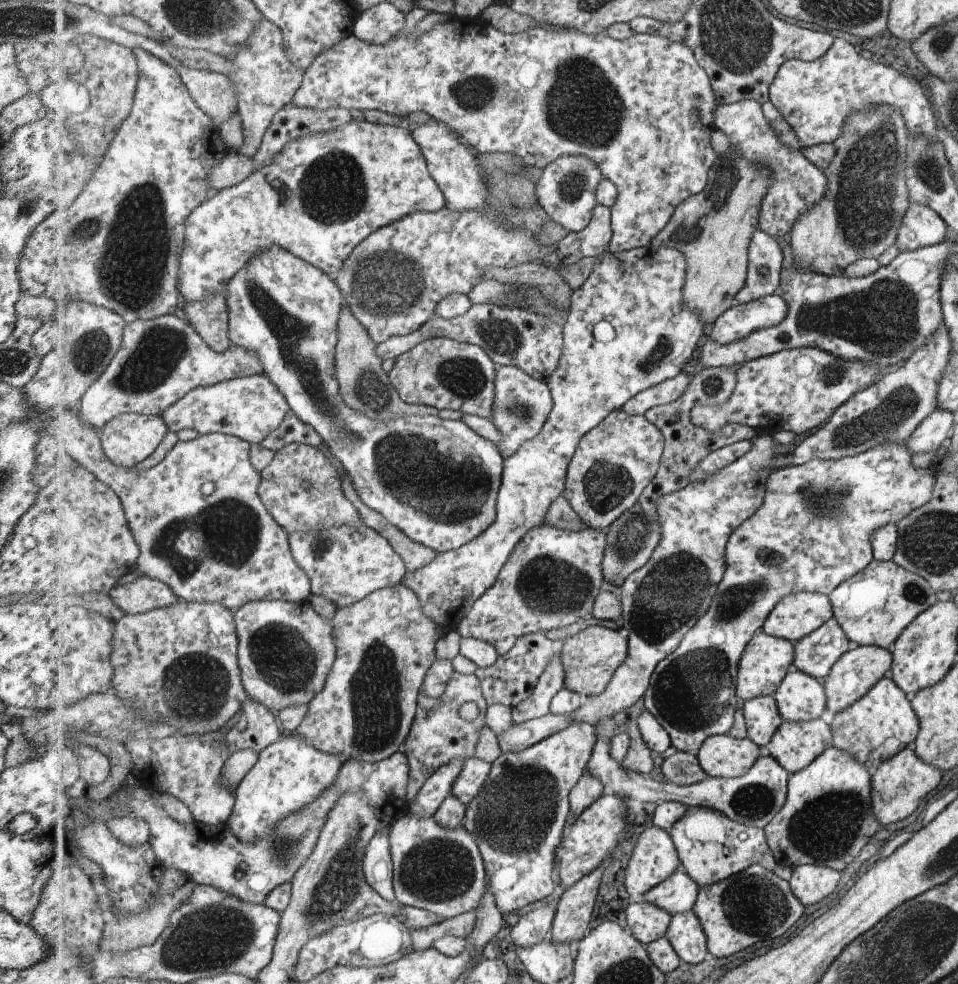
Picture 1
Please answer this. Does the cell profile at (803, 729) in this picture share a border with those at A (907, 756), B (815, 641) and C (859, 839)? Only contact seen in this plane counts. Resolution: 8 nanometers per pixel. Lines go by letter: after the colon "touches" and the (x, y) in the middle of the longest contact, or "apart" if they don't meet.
A: apart
B: apart
C: touches (813, 760)

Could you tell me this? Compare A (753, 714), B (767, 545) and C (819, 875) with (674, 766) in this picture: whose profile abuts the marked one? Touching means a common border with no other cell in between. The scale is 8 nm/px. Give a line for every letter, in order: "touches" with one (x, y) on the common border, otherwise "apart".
A: apart
B: touches (687, 752)
C: apart

